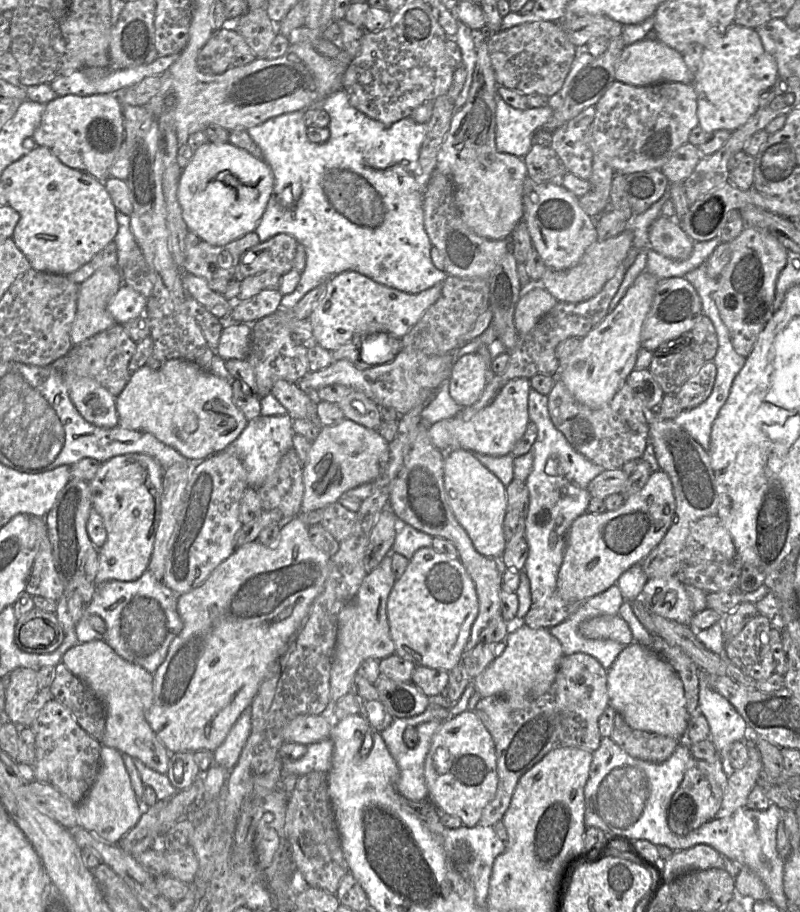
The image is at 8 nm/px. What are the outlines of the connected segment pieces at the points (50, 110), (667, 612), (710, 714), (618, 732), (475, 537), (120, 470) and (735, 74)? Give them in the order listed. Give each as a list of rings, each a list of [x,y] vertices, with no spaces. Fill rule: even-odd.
[[[116,93],[58,96],[45,105],[32,140],[35,146],[48,147],[64,165],[104,182],[125,140],[122,103]]]
[[[676,576],[649,579],[639,598],[650,614],[690,627],[692,603],[685,584]]]
[[[699,671],[699,710],[710,728],[710,740],[715,746],[727,777],[735,769],[730,763],[731,745],[748,737],[748,726],[734,706],[706,683],[706,673]]]
[[[620,714],[615,716],[610,738],[631,757],[651,763],[666,761],[683,743],[679,739],[632,729]]]
[[[457,449],[444,458],[444,488],[455,518],[469,535],[479,553],[501,559],[506,549],[504,518],[509,509],[506,487],[474,453]]]
[[[129,453],[101,463],[95,477],[88,481],[92,507],[102,517],[107,533],[105,543],[98,549],[96,585],[110,580],[134,581],[148,569],[160,520],[163,471],[164,468],[153,457],[147,454]]]
[[[732,25],[721,38],[711,41],[704,47],[701,67],[693,77],[699,127],[706,134],[713,134],[720,130],[736,131],[758,110],[762,97],[774,86],[778,78],[777,64],[764,50],[757,30]]]

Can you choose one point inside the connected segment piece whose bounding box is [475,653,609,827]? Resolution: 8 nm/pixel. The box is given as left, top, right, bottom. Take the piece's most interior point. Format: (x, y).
(524, 730)

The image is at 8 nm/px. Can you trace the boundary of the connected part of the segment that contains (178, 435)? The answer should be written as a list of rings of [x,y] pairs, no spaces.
[[[184,359],[168,360],[158,369],[144,365],[136,370],[116,397],[116,410],[118,425],[151,433],[187,460],[226,450],[248,424],[233,402],[231,384]]]

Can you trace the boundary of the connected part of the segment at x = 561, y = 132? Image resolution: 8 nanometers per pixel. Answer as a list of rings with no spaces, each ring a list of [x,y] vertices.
[[[595,106],[588,107],[555,129],[550,142],[565,171],[587,181],[592,174],[591,131],[595,111]]]

